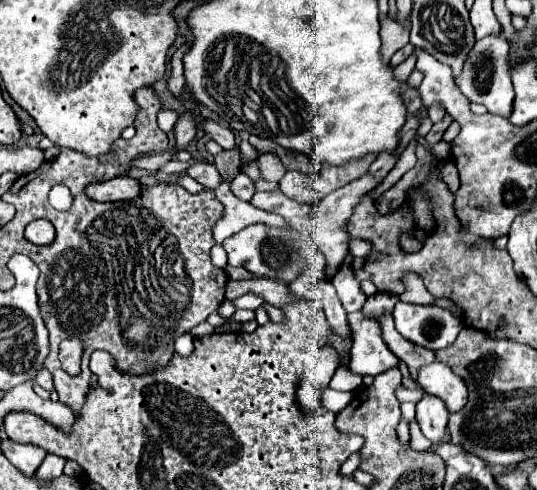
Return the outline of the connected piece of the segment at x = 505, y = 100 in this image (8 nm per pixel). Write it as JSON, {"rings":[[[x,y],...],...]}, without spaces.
{"rings":[[[503,34],[499,36],[487,36],[483,40],[477,40],[475,46],[469,52],[467,62],[463,64],[463,72],[455,78],[459,90],[469,98],[469,102],[477,102],[487,106],[489,112],[499,114],[503,118],[511,116],[513,110],[513,86],[511,86],[511,74],[509,74],[509,42]]]}

